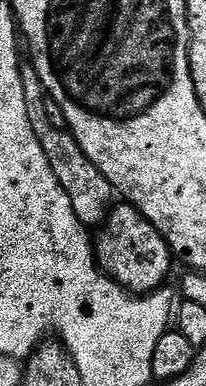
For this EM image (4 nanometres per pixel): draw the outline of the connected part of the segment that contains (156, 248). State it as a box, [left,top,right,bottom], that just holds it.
[96,202,176,294]

